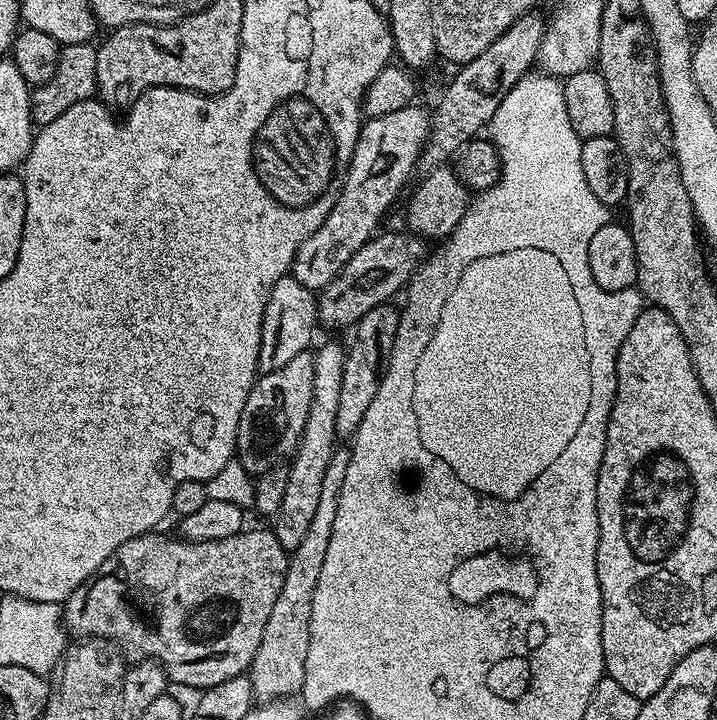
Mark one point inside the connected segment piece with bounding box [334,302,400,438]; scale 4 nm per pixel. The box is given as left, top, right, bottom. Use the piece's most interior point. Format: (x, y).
(366, 358)

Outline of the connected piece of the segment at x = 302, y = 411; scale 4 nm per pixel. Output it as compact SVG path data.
M306 351L276 371L261 373L247 395L236 431L236 452L241 466L253 477L281 467L300 443L313 402L313 358L314 354Z

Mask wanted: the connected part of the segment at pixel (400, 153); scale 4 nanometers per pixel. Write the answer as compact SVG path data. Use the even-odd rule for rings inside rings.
M416 107L393 110L390 114L374 116L361 123L360 137L354 146L348 177L344 180L338 202L334 202L334 210L330 210L326 222L322 222L322 226L302 242L292 263L290 275L298 278L302 286L313 290L326 287L340 273L342 266L362 250L366 241L377 235L384 211L399 198L404 187L409 187L408 179L412 171L417 171L420 152L432 133L429 109Z

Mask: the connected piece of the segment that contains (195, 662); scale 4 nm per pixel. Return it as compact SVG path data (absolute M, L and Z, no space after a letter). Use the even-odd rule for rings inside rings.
M252 528L241 530L230 538L221 540L185 540L179 535L167 536L164 530L153 530L144 536L130 538L130 542L122 542L102 566L70 598L62 605L62 623L69 633L76 638L91 638L106 640L115 644L123 654L125 661L139 662L141 660L155 660L161 664L173 685L185 684L188 688L203 690L210 686L218 686L218 682L226 682L226 678L245 675L251 669L254 654L258 654L258 646L262 642L262 630L266 630L266 622L270 622L270 610L274 610L274 602L278 602L278 594L282 594L282 582L286 582L286 566L290 553L284 549L282 542L278 542L275 531L268 528Z

